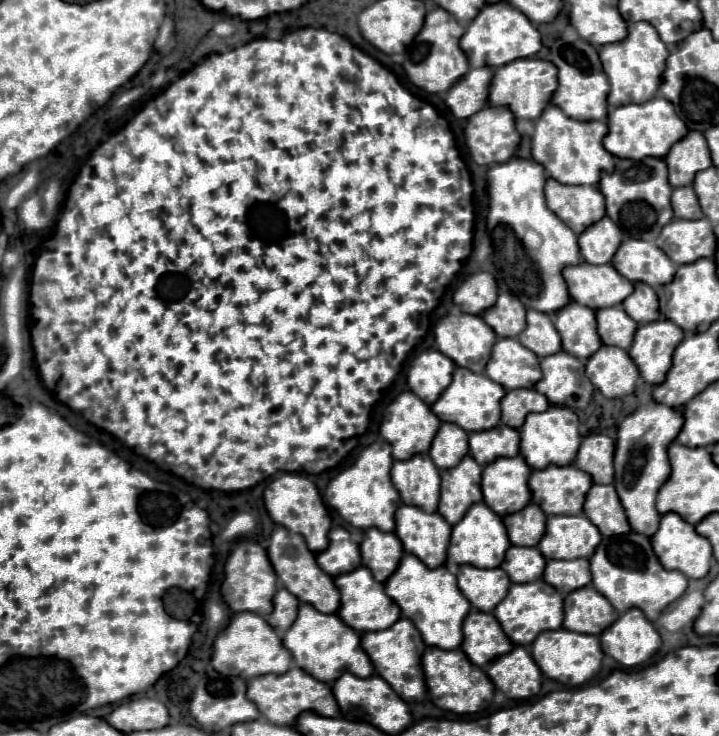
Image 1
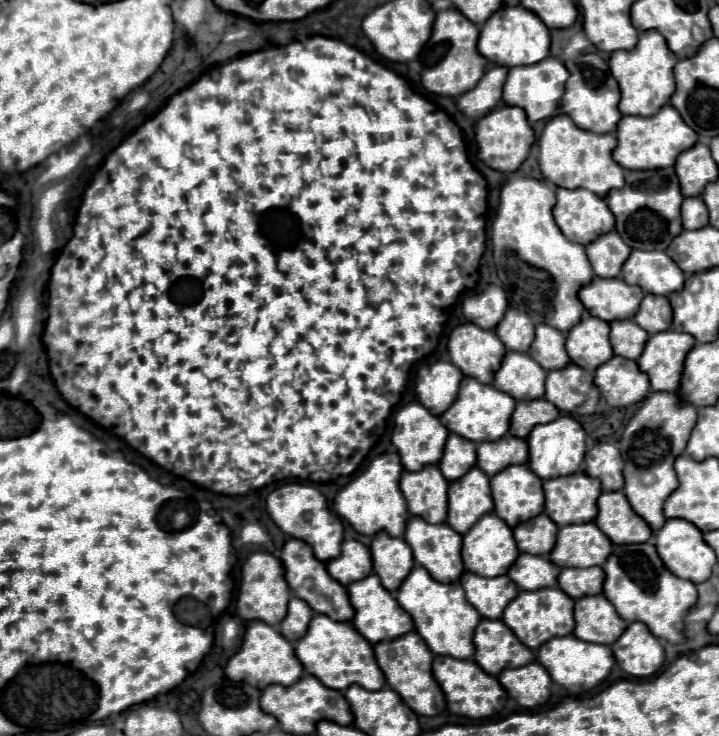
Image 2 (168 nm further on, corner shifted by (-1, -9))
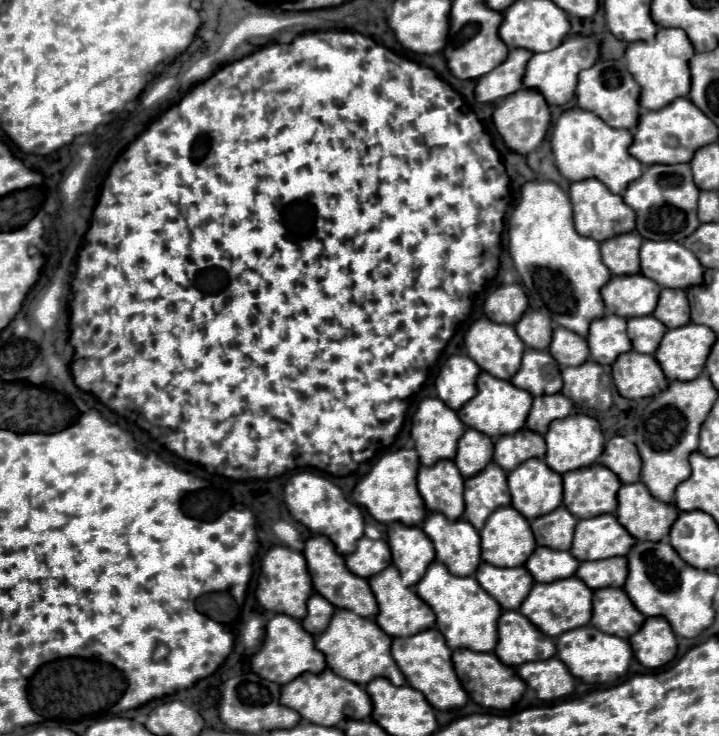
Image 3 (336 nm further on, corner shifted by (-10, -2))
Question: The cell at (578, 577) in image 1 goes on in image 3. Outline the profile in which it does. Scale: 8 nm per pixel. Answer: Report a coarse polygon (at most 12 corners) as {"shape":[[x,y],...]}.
{"shape":[[621,556],[581,562],[577,578],[591,590],[623,586]]}

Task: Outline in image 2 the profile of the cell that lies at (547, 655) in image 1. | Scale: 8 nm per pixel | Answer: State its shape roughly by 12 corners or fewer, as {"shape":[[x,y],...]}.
{"shape":[[574,635],[538,649],[538,663],[572,695],[610,675],[608,645]]}

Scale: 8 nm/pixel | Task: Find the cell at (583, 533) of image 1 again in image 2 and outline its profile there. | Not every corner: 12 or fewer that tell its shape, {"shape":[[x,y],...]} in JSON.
{"shape":[[596,523],[566,525],[550,559],[558,567],[604,565],[610,539]]}

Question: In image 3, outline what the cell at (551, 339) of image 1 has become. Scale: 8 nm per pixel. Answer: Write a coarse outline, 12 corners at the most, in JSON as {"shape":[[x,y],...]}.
{"shape":[[563,326],[549,354],[561,368],[587,362],[587,340]]}

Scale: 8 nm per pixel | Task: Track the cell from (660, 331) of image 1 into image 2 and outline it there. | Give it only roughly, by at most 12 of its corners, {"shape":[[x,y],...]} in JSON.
{"shape":[[682,331],[648,339],[638,365],[652,391],[678,391],[696,339]]}

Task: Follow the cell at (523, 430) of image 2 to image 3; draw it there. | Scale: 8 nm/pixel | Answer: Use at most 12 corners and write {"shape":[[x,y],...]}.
{"shape":[[563,394],[533,398],[527,428],[545,434],[573,402]]}

